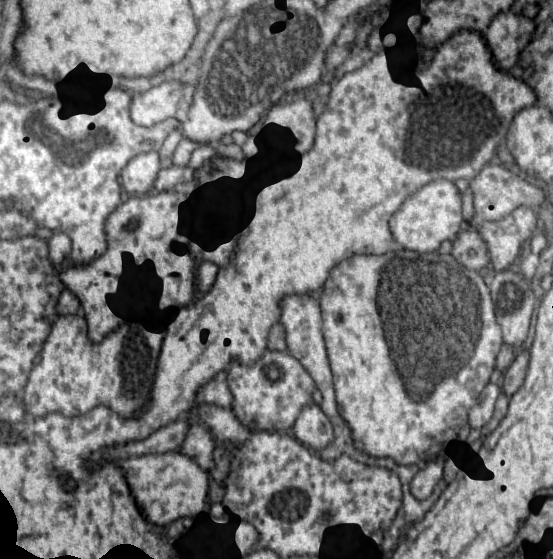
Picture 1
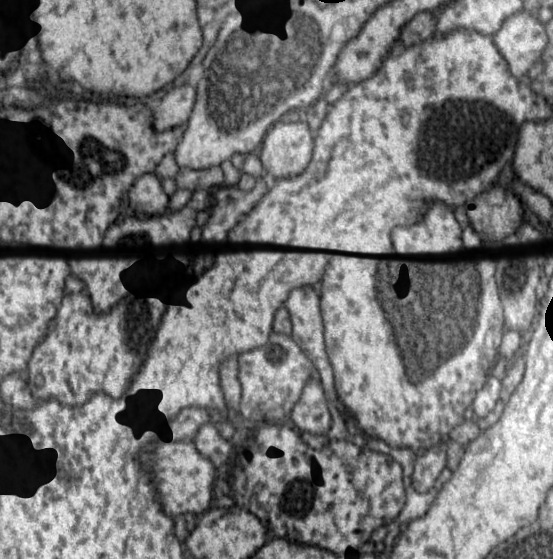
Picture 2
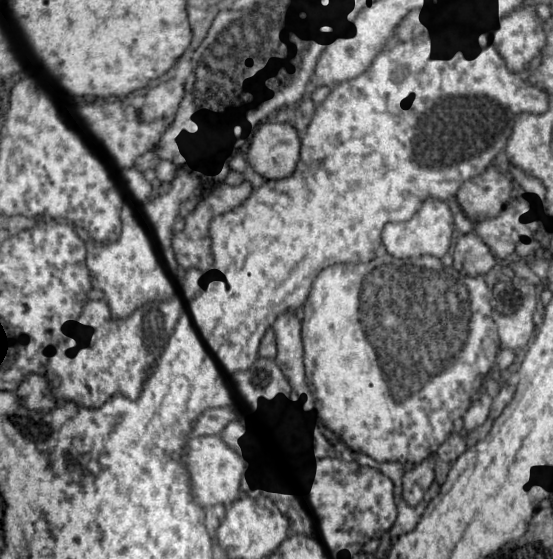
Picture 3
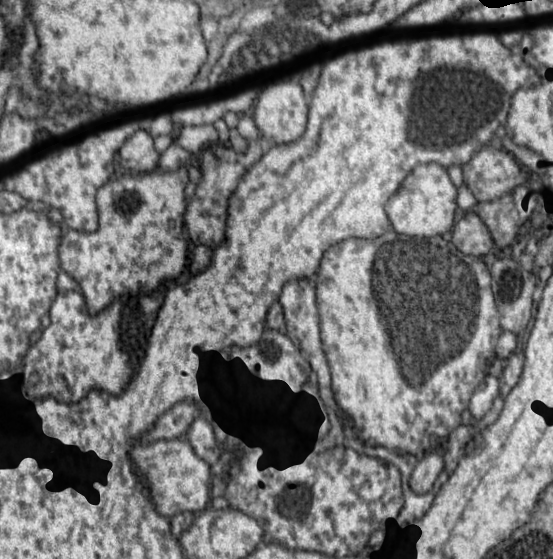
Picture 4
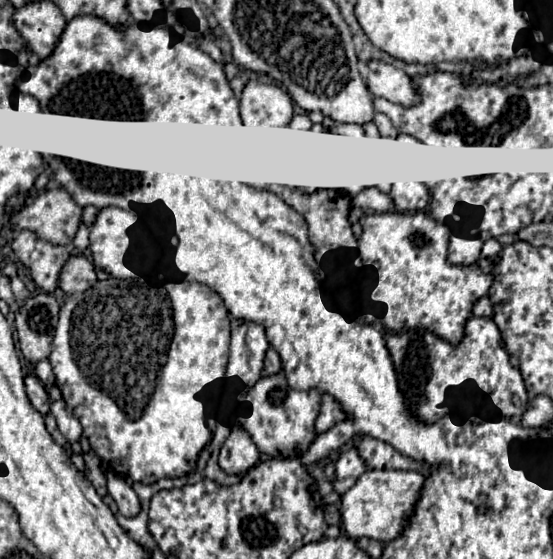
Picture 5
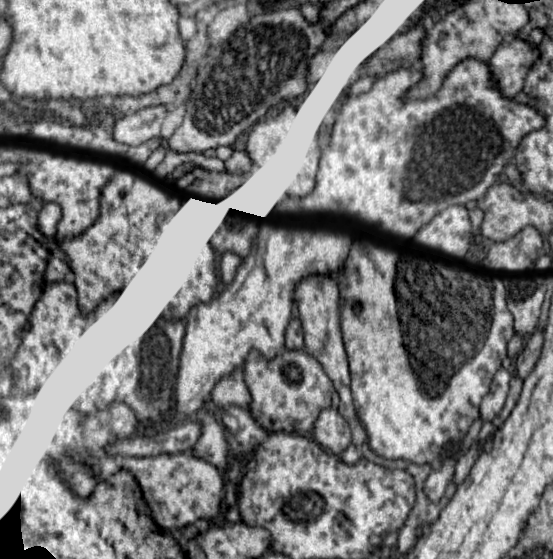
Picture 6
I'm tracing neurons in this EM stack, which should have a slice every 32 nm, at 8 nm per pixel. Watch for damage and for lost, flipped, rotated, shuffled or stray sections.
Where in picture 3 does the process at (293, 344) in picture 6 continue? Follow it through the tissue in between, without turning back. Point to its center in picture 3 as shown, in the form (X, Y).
(269, 349)

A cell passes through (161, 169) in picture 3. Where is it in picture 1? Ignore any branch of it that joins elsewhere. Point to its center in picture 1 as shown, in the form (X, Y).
(202, 154)

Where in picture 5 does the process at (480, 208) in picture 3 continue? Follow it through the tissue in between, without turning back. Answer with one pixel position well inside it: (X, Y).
(53, 216)

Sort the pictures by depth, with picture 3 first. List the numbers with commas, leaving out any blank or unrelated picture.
3, 2, 4, 5, 1, 6

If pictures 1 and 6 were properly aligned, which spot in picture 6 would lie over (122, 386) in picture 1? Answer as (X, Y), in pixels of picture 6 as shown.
(141, 379)

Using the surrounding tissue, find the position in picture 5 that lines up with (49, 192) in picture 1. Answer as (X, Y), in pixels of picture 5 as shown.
(502, 201)

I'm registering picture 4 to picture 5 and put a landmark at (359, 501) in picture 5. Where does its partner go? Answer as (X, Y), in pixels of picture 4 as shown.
(190, 473)

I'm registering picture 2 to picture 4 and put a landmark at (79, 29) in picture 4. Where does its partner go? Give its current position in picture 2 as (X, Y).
(75, 26)

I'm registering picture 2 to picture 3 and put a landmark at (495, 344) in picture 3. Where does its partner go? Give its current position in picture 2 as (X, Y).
(502, 326)

